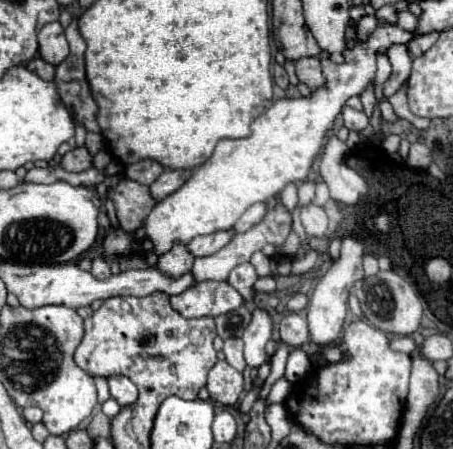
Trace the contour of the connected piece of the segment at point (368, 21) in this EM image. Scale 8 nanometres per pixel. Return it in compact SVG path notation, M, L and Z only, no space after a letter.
M364 16L358 22L358 40L366 40L368 34L374 30L374 26L376 26L376 18L374 16Z

